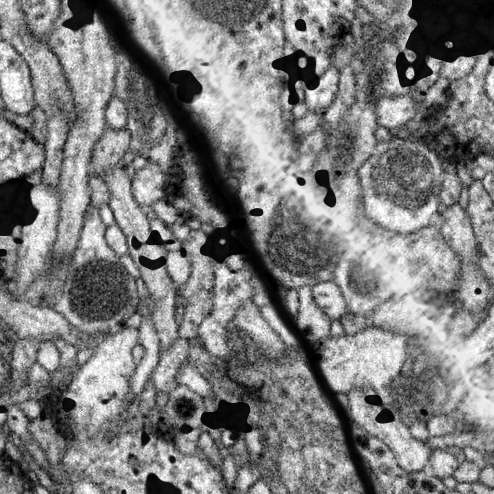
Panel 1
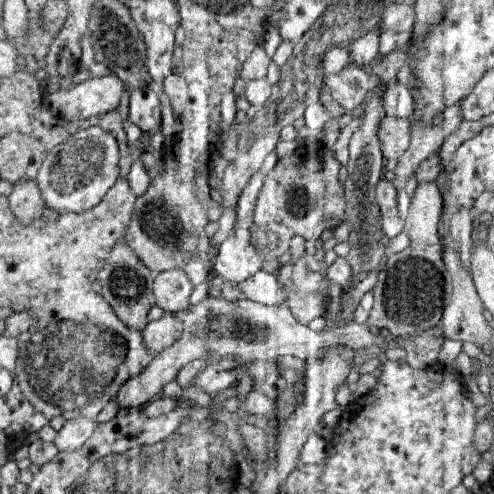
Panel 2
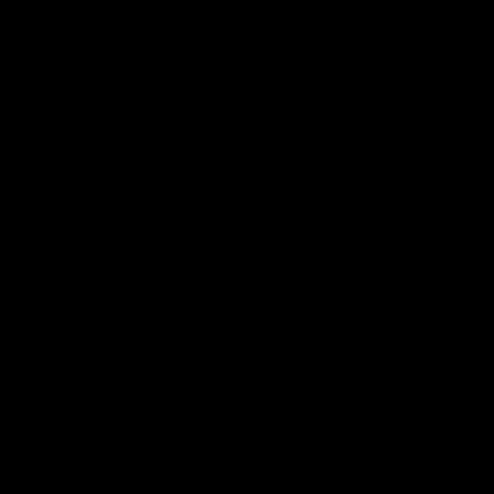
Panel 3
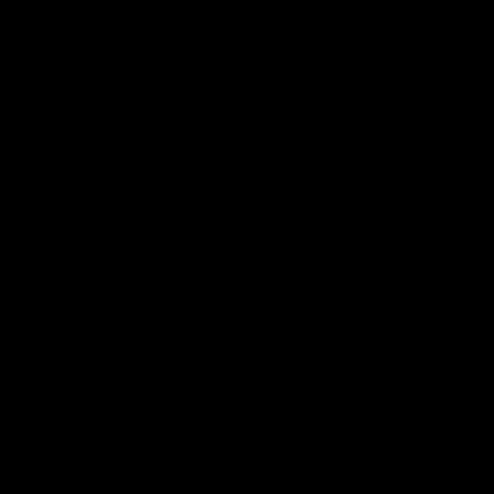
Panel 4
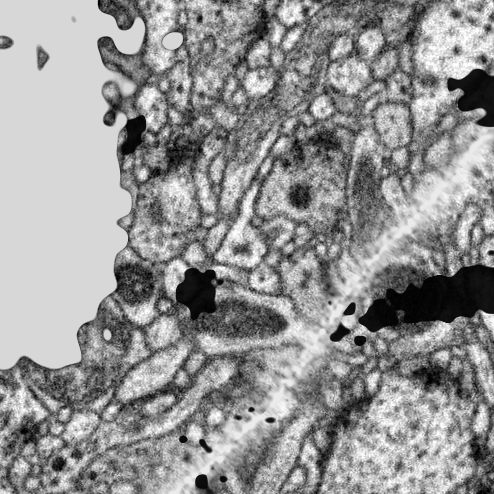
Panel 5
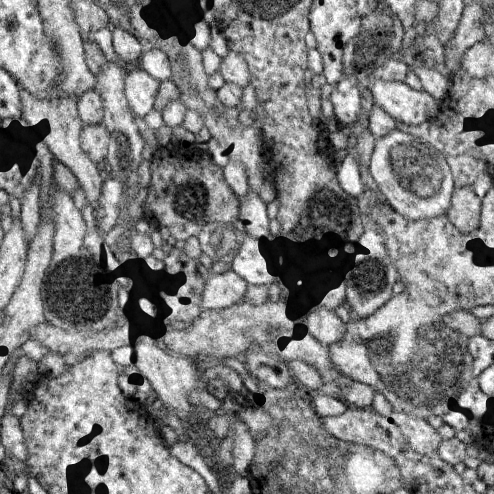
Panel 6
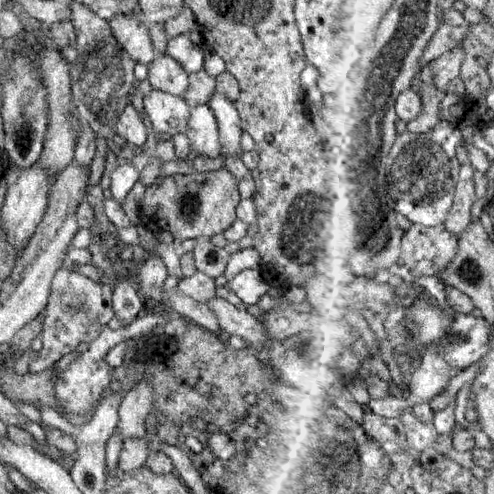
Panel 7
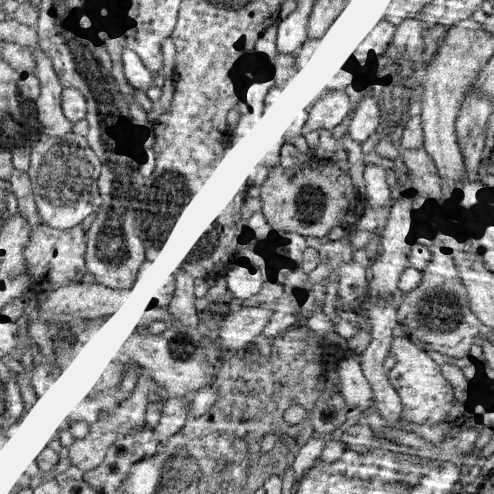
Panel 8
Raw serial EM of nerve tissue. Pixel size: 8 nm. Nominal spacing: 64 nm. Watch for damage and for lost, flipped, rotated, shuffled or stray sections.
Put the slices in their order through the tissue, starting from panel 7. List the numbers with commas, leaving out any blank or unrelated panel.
7, 8, 1, 6, 2, 5

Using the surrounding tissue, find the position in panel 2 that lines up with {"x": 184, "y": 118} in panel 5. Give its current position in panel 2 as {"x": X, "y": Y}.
{"x": 177, "y": 126}

